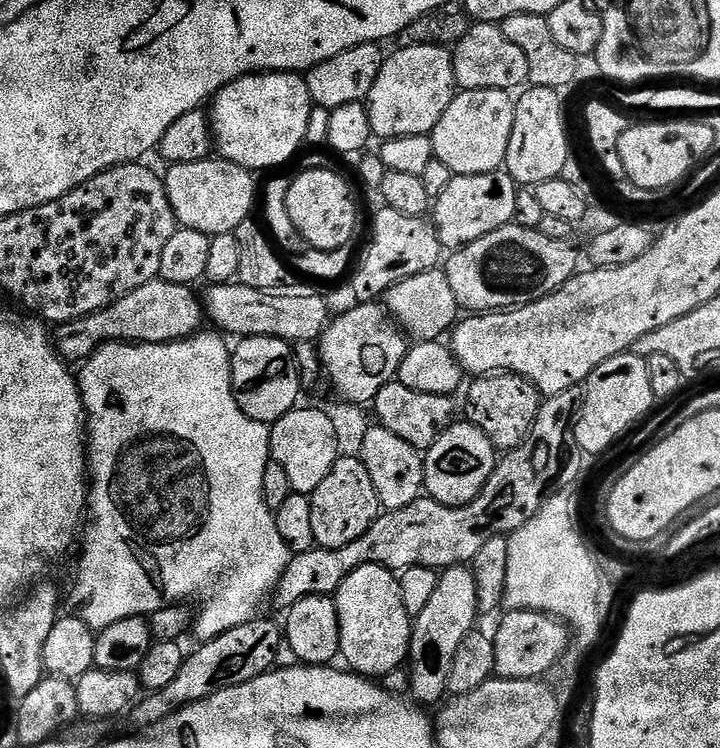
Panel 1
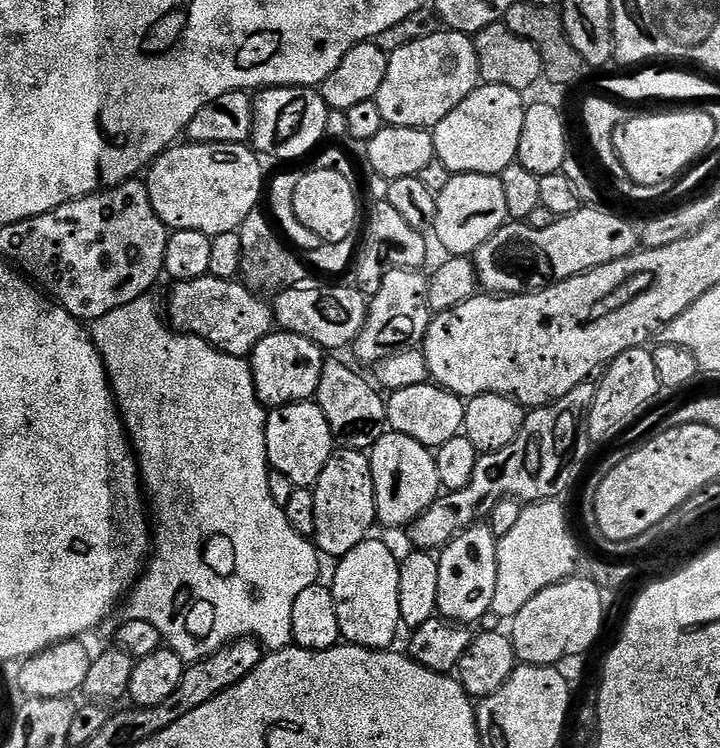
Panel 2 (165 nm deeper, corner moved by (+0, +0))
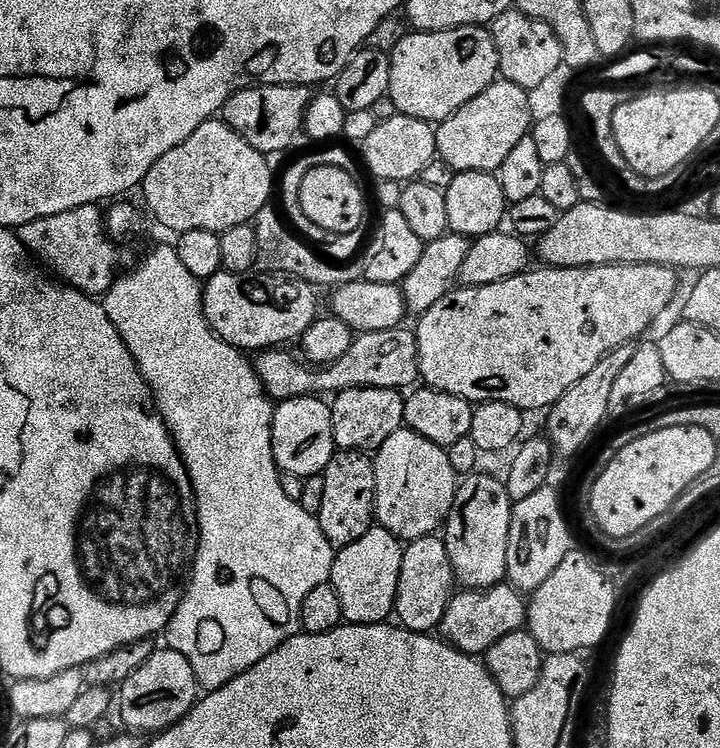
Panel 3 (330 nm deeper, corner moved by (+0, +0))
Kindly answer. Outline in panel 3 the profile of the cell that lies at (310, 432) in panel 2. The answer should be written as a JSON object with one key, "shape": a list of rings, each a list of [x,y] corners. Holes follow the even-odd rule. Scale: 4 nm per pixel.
{"shape":[[[319,395],[299,396],[281,400],[275,405],[272,414],[272,449],[276,467],[281,473],[289,472],[295,476],[319,476],[332,461],[338,449],[334,442],[332,410],[323,404]]]}

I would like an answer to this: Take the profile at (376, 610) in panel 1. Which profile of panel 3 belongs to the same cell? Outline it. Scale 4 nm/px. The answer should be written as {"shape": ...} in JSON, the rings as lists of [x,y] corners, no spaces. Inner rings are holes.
{"shape":[[[373,526],[358,542],[337,551],[330,583],[338,594],[338,602],[342,602],[347,623],[382,624],[395,613],[403,553],[401,541],[379,526]]]}

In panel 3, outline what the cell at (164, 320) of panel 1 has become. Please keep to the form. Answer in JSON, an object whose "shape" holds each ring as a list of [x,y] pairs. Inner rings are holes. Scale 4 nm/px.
{"shape":[[[220,271],[203,285],[204,313],[212,329],[230,346],[245,354],[259,354],[265,350],[276,350],[288,346],[291,340],[303,341],[306,330],[317,320],[317,289],[302,280],[289,279],[285,275],[249,274],[236,276],[233,272]]]}

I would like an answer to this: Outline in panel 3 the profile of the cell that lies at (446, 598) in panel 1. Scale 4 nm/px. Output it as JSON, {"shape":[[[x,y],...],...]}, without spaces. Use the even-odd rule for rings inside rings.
{"shape":[[[473,474],[456,489],[454,506],[442,529],[442,539],[450,554],[450,566],[457,583],[466,590],[489,590],[508,575],[508,547],[513,500],[503,479]]]}

